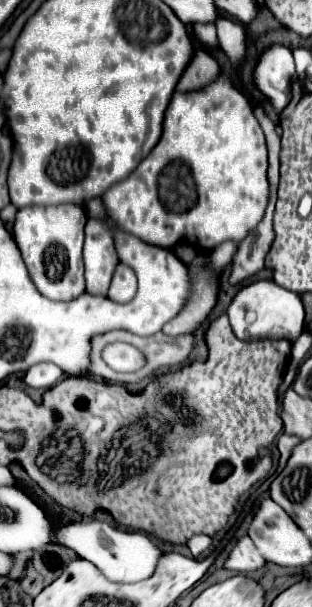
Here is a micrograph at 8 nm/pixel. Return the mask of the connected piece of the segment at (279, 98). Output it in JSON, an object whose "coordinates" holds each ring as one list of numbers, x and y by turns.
{"coordinates":[[274,43,266,47,254,67,254,85,270,101,280,115,292,99,292,83,296,81,294,57,288,47]]}

